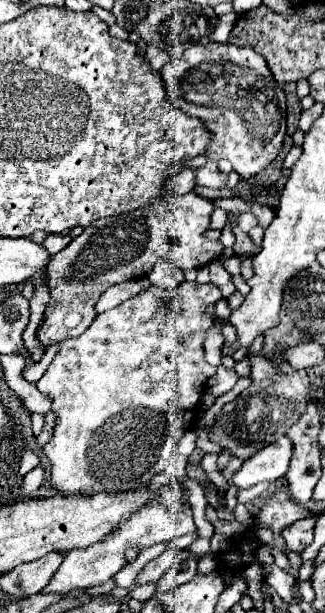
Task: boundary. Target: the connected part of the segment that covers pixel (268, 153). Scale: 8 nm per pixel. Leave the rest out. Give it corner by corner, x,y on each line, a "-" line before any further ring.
210,42
207,46
194,44
185,50
182,60
170,60
160,70
160,76
164,80
168,100
176,108
202,118
206,126
216,134
206,150
208,158
212,160
228,158
234,170
242,174
242,178
250,178
252,174
258,174
276,158
278,150
282,148
284,132
286,132
286,94
274,80
264,56
256,54
252,48
240,48
228,42
226,44

